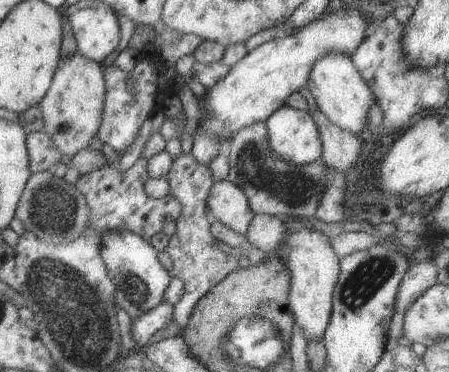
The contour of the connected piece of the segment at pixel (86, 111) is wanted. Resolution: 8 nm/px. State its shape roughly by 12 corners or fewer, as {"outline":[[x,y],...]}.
{"outline":[[59,59],[37,104],[61,155],[87,147],[104,96],[102,64]]}

